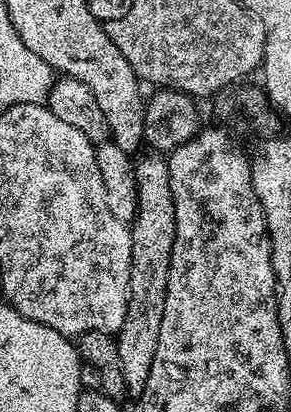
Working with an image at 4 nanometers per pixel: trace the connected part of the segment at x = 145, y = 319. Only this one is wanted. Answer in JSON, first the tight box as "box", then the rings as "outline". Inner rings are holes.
{"box":[114,153,175,396],"outline":[[[159,153],[140,154],[134,160],[137,181],[137,213],[130,223],[131,272],[125,321],[114,336],[117,357],[121,357],[121,373],[125,377],[128,396],[142,396],[149,369],[153,369],[153,353],[157,353],[157,337],[161,337],[161,317],[165,314],[165,293],[169,285],[169,269],[175,236],[175,198],[169,185],[169,165]]]}

